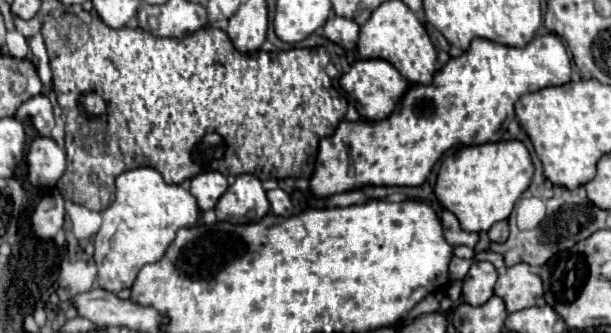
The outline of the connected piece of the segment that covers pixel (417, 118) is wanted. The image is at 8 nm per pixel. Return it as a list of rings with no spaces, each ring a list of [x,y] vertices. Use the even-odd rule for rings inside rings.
[[[556,34],[534,36],[526,48],[512,48],[490,42],[486,38],[474,38],[470,50],[466,50],[458,58],[450,58],[450,62],[434,74],[432,84],[412,86],[406,96],[398,102],[390,118],[380,122],[348,122],[342,120],[336,132],[328,138],[320,140],[320,150],[316,158],[316,170],[310,180],[312,194],[318,198],[328,198],[358,186],[374,184],[374,186],[420,186],[440,156],[456,146],[474,146],[486,142],[498,142],[502,138],[502,124],[510,116],[510,108],[514,102],[528,94],[538,92],[548,86],[562,86],[572,80],[572,62],[568,58],[566,46]]]

